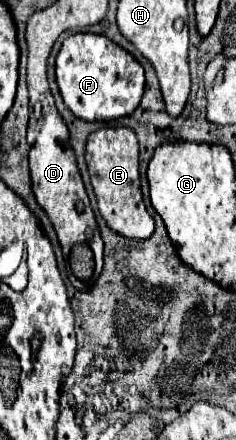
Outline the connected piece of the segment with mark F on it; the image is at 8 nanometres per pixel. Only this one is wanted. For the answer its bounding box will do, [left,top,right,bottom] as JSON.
[55,34,145,120]

